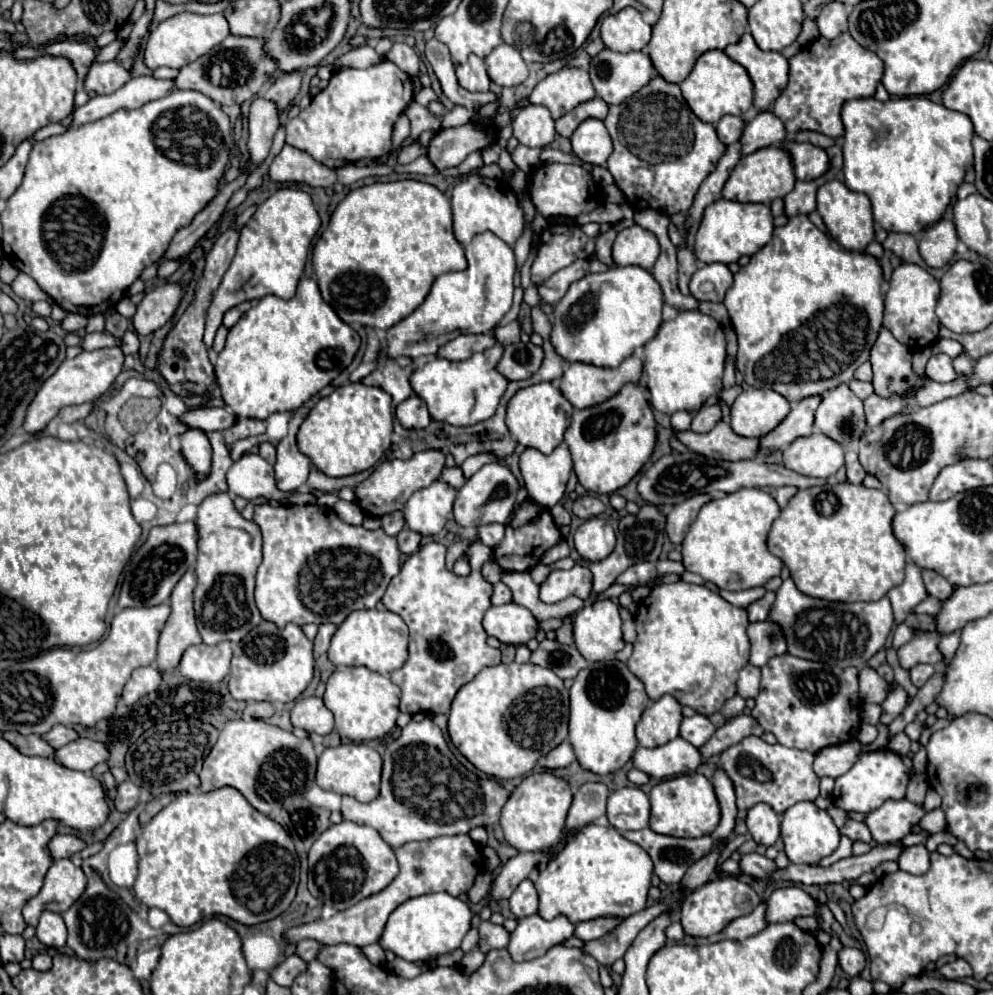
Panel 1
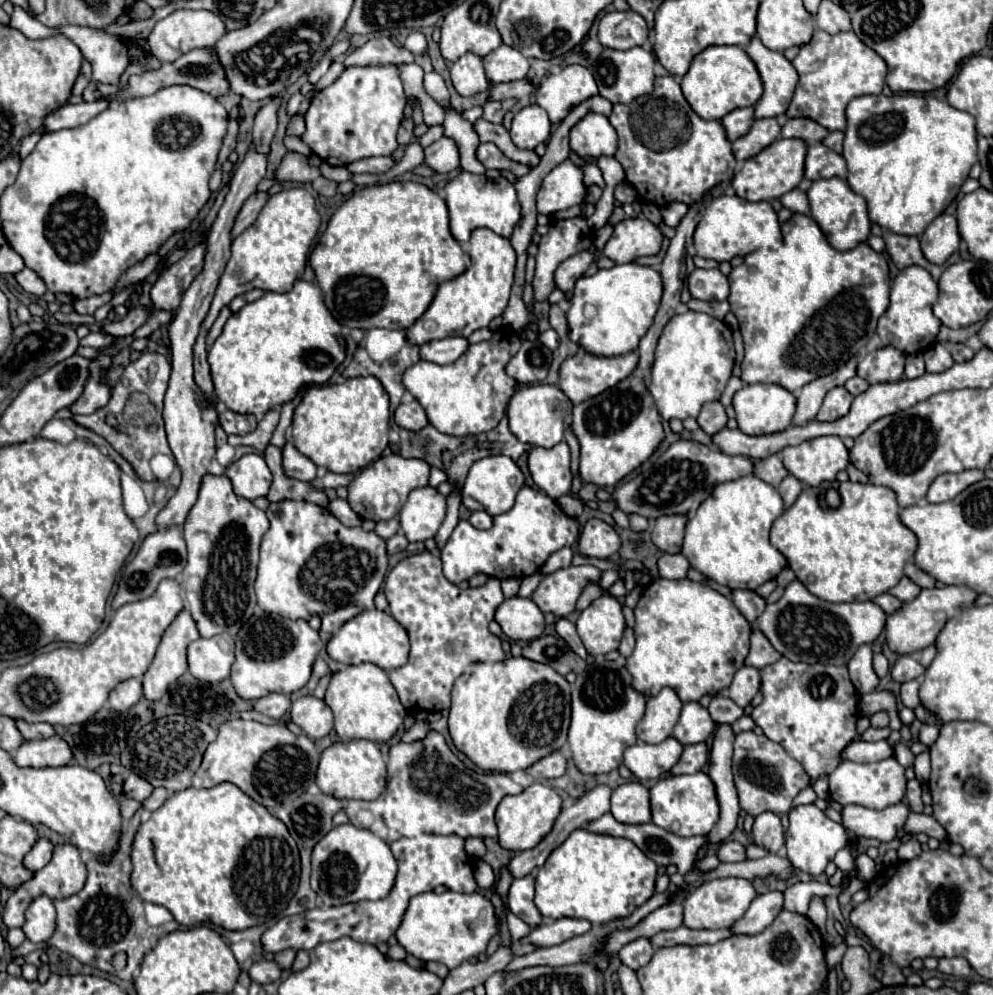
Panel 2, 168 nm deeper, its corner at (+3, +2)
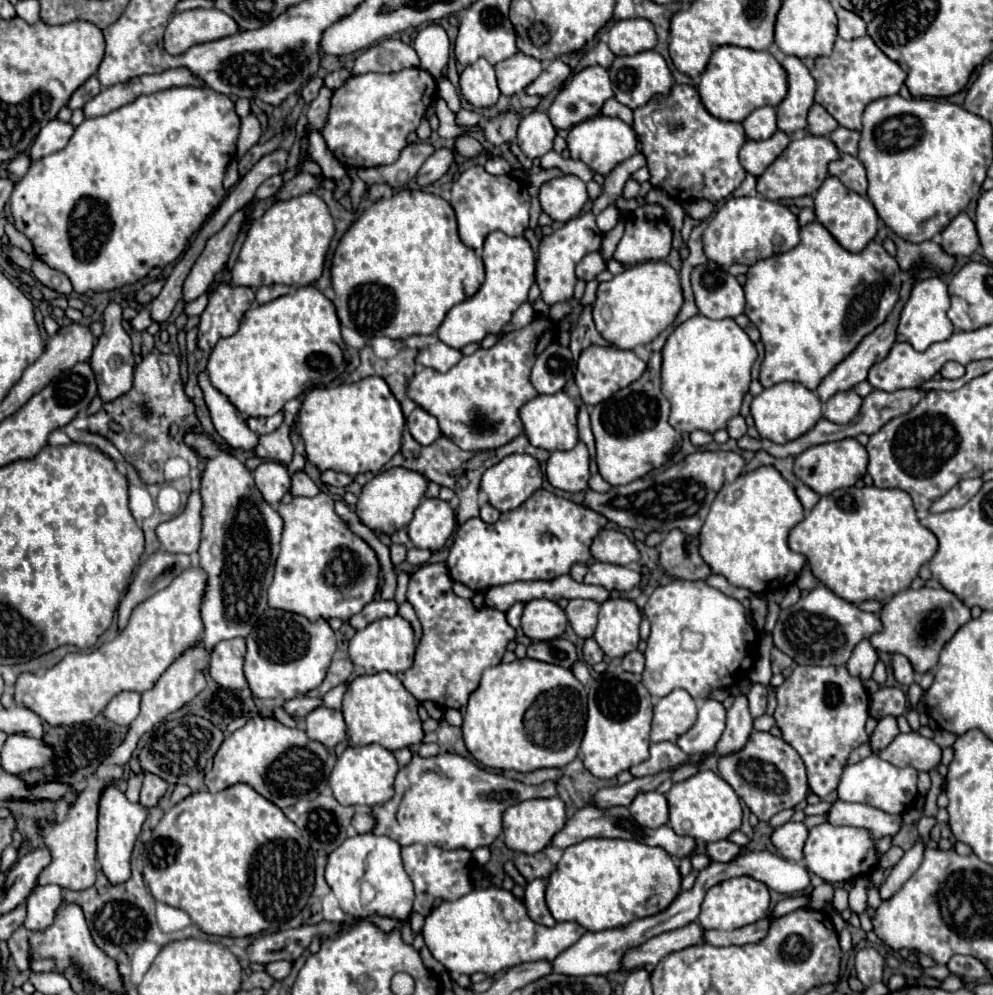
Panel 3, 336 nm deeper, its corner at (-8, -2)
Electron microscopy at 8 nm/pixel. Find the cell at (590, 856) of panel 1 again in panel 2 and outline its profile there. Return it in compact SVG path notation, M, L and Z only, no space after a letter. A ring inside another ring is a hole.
M577 828L539 868L535 878L535 906L545 918L583 918L599 926L625 918L647 902L655 890L655 878L657 864L631 840Z

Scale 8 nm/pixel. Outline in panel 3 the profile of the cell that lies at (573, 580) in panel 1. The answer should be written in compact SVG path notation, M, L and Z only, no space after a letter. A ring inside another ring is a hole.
M594 562L584 578L586 584L602 586L606 590L618 590L618 592L630 592L632 588L640 586L640 572L626 568L626 566L616 566L616 564L604 564L604 562Z

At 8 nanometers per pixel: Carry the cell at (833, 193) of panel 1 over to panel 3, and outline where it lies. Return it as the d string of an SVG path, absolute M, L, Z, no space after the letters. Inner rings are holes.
M828 176L820 186L814 196L814 212L818 222L824 224L824 228L828 228L828 232L832 232L838 244L848 252L860 252L878 232L878 214L874 204L866 196L848 190L836 176Z

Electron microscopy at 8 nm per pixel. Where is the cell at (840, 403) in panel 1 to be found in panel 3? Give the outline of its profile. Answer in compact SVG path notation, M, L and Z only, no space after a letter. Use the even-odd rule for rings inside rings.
M846 390L834 394L828 402L824 402L822 412L824 418L828 418L830 422L848 424L860 412L860 406L862 406L862 398L854 390Z

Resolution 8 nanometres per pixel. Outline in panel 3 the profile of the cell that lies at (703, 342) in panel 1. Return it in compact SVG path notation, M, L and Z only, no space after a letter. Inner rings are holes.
M702 314L692 316L690 320L682 322L666 340L662 348L662 392L672 404L670 412L670 424L680 430L680 432L694 432L694 430L704 430L704 432L716 432L720 428L726 428L726 422L732 416L740 414L740 406L744 400L744 394L748 392L750 386L750 370L756 360L758 352L748 338L748 334L732 320L712 320Z

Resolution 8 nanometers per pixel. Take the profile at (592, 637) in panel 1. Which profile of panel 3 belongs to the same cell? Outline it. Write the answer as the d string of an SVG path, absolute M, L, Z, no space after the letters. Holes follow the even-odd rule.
M608 598L600 604L594 640L608 658L620 658L638 648L642 614L628 598Z

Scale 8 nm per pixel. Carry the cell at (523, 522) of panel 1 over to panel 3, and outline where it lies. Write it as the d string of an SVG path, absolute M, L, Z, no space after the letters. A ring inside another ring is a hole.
M538 490L520 508L504 512L496 524L472 518L460 526L448 556L448 572L454 582L474 592L518 580L554 580L568 574L572 564L590 560L590 542L606 526L606 518L586 506Z

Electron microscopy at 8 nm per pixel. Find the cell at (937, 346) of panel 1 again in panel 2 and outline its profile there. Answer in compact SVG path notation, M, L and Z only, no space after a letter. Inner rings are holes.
M959 342L951 344L949 346L949 352L951 352L951 356L953 356L955 362L965 362L965 360L971 360L973 358L973 350L967 348L965 344L959 344Z

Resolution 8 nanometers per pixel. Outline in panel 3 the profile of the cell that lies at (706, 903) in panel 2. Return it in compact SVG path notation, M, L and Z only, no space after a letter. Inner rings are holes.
M738 876L738 878L728 878L716 886L712 886L706 892L706 898L702 902L700 910L700 924L702 928L710 930L736 930L748 924L754 924L756 920L762 920L770 910L770 894L766 884L750 878L750 876Z

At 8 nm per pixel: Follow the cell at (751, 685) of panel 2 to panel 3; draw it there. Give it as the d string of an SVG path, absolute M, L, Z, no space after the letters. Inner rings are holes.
M752 684L748 690L748 702L750 702L750 712L752 718L758 718L766 712L766 694L768 690L762 684Z

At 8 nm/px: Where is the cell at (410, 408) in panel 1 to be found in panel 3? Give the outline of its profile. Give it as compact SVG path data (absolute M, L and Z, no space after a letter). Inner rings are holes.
M414 408L412 414L408 416L408 430L414 436L414 440L422 446L428 446L440 438L438 420L422 408Z

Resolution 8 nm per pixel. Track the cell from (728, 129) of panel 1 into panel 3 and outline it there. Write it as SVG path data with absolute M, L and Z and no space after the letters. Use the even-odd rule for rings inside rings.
M762 106L762 108L754 110L742 124L744 124L746 136L750 140L766 140L778 130L776 108L774 106Z

